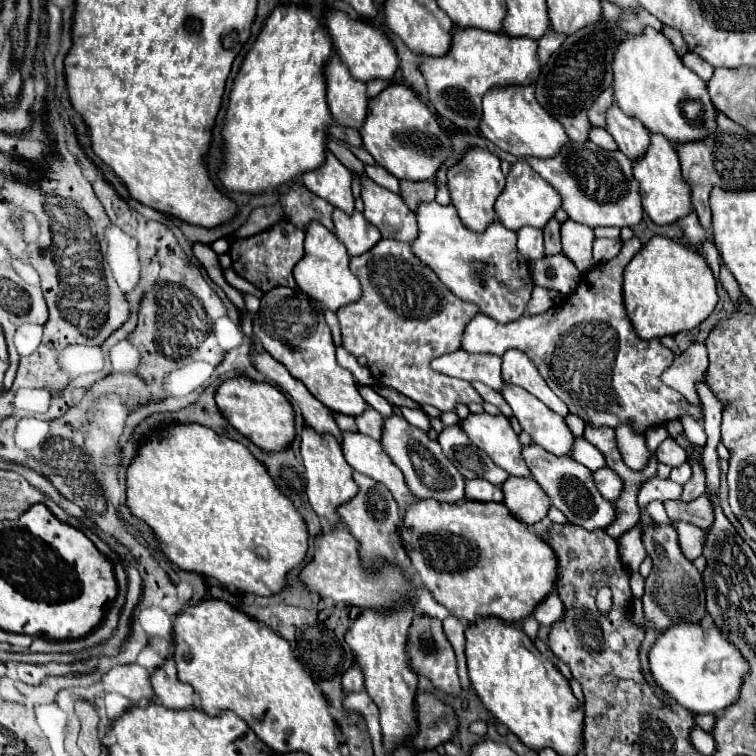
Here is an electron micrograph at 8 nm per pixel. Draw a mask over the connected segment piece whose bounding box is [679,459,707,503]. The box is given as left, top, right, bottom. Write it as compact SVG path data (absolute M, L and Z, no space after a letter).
M689 459L689 463L691 463L691 467L693 467L693 477L683 485L683 493L681 493L681 501L685 503L685 501L693 501L693 499L697 499L699 495L703 495L705 493L705 473L703 473L703 469L697 465L697 461L695 459Z

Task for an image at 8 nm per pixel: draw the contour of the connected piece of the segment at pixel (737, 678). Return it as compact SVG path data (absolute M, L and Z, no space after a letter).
M681 623L681 625L673 625L667 631L663 631L649 651L649 665L651 665L651 673L655 681L663 687L663 691L669 693L679 705L691 709L697 715L699 713L721 713L727 707L731 707L741 697L741 687L749 671L747 659L717 627L703 629L699 623Z

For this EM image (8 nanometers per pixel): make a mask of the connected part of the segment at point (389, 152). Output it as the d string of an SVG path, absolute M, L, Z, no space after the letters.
M395 81L389 83L375 99L369 99L369 111L367 111L367 119L365 125L361 129L361 137L365 143L365 149L375 157L375 161L385 167L391 175L395 175L397 179L411 179L411 181L435 181L435 175L439 171L439 167L447 161L453 159L453 145L451 145L451 131L445 129L437 115L419 99L419 95L405 85L403 81Z

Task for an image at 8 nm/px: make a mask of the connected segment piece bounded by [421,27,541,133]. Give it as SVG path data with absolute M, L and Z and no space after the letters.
M455 27L453 51L445 57L421 59L421 71L429 87L429 103L437 115L453 127L477 133L483 117L483 95L495 87L533 85L541 75L541 65L533 37L511 37L483 29L461 31Z

